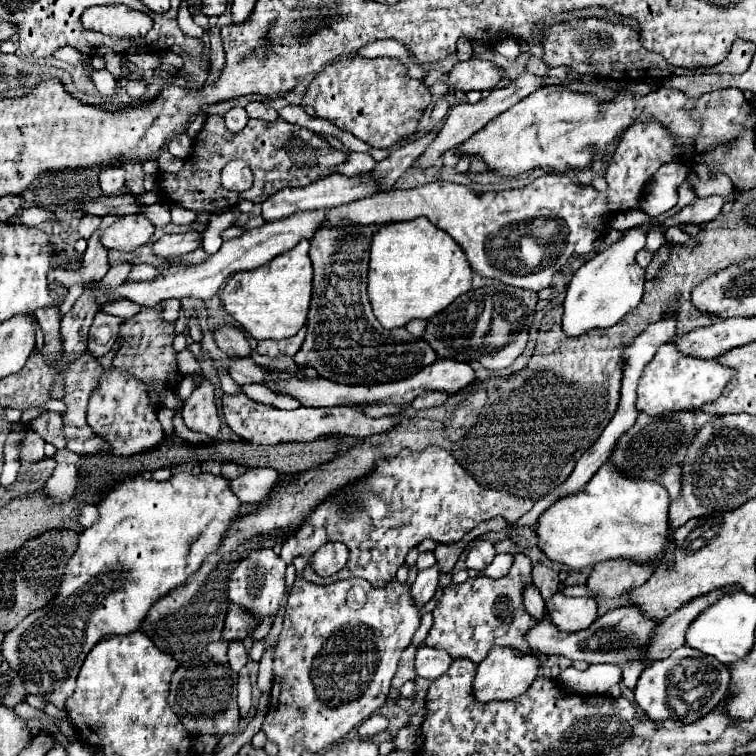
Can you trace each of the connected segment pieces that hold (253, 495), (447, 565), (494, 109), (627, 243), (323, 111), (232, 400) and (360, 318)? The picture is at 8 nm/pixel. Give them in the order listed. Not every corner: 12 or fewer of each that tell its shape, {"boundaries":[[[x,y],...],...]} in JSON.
{"boundaries":[[[272,469],[230,479],[242,503],[262,501],[278,481]],[[468,535],[458,543],[438,545],[434,555],[442,573],[452,573],[468,545]],[[524,71],[478,103],[450,111],[440,135],[414,167],[432,167],[484,123],[544,87]],[[632,227],[586,261],[564,301],[570,337],[636,309],[648,229]],[[346,57],[302,99],[378,149],[412,135],[430,103],[392,57]],[[220,395],[226,425],[274,445],[330,435],[370,437],[398,415],[370,419],[352,407],[274,409]],[[318,227],[308,333],[324,379],[388,383],[436,351],[366,295],[372,227]]]}

